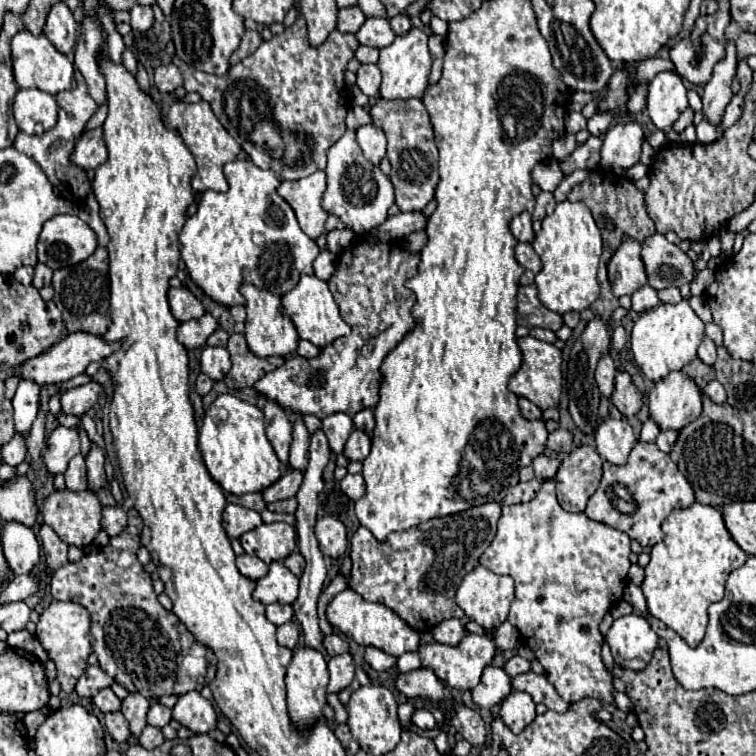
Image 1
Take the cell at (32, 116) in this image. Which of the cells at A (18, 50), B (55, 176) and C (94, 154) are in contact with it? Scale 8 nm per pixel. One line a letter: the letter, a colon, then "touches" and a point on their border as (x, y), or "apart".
A: touches (39, 89)
B: touches (50, 127)
C: apart

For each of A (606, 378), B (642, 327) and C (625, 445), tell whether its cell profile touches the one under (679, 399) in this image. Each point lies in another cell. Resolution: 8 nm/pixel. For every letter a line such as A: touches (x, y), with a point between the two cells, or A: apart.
A: apart
B: touches (667, 374)
C: apart

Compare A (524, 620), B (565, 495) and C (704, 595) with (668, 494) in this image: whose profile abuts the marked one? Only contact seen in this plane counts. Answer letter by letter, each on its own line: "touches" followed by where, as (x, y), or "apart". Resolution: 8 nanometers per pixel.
A: touches (607, 525)
B: touches (597, 487)
C: touches (667, 518)

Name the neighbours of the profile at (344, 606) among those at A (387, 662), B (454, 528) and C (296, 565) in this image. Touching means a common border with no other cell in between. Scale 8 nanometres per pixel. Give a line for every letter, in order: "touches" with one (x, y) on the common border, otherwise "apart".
A: touches (382, 651)
B: touches (387, 607)
C: apart

